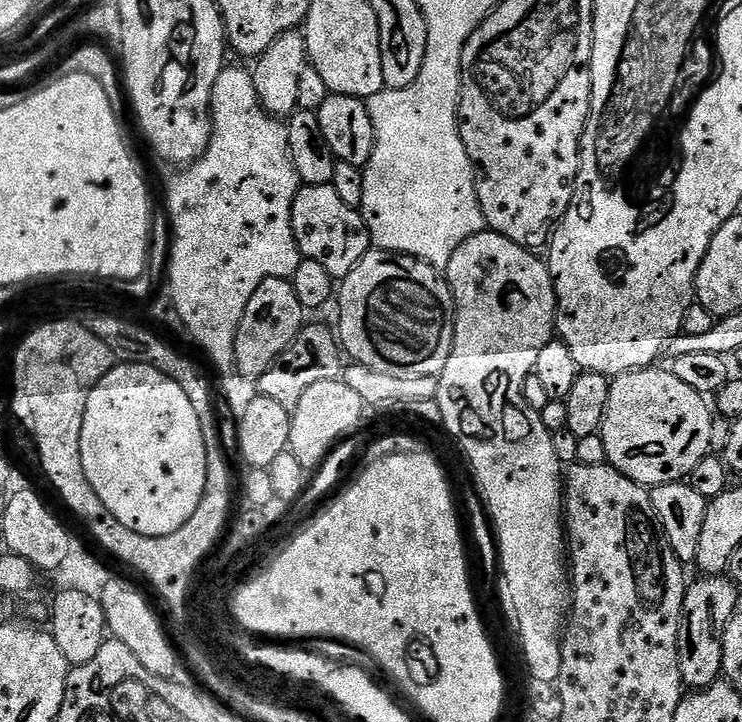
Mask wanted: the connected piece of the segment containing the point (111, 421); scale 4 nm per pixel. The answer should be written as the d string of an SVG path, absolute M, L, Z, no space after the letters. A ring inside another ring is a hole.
M117 363L90 390L86 398L86 414L82 418L80 435L82 470L94 486L94 494L102 498L106 510L130 526L138 534L165 536L174 534L198 510L206 490L206 442L202 422L194 410L194 402L174 378L145 364Z

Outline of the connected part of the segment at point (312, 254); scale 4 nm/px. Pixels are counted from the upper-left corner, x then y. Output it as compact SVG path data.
M331 184L322 186L303 185L294 198L292 207L292 229L296 244L300 247L303 259L318 262L339 282L358 266L358 262L370 250L368 228L363 215L357 209L346 206L338 190Z

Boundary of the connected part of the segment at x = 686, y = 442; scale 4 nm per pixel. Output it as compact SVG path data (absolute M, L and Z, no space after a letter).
M660 367L638 368L612 380L606 418L598 433L606 442L608 463L645 486L675 484L691 477L694 466L713 451L714 412L709 401L674 378L667 367Z

